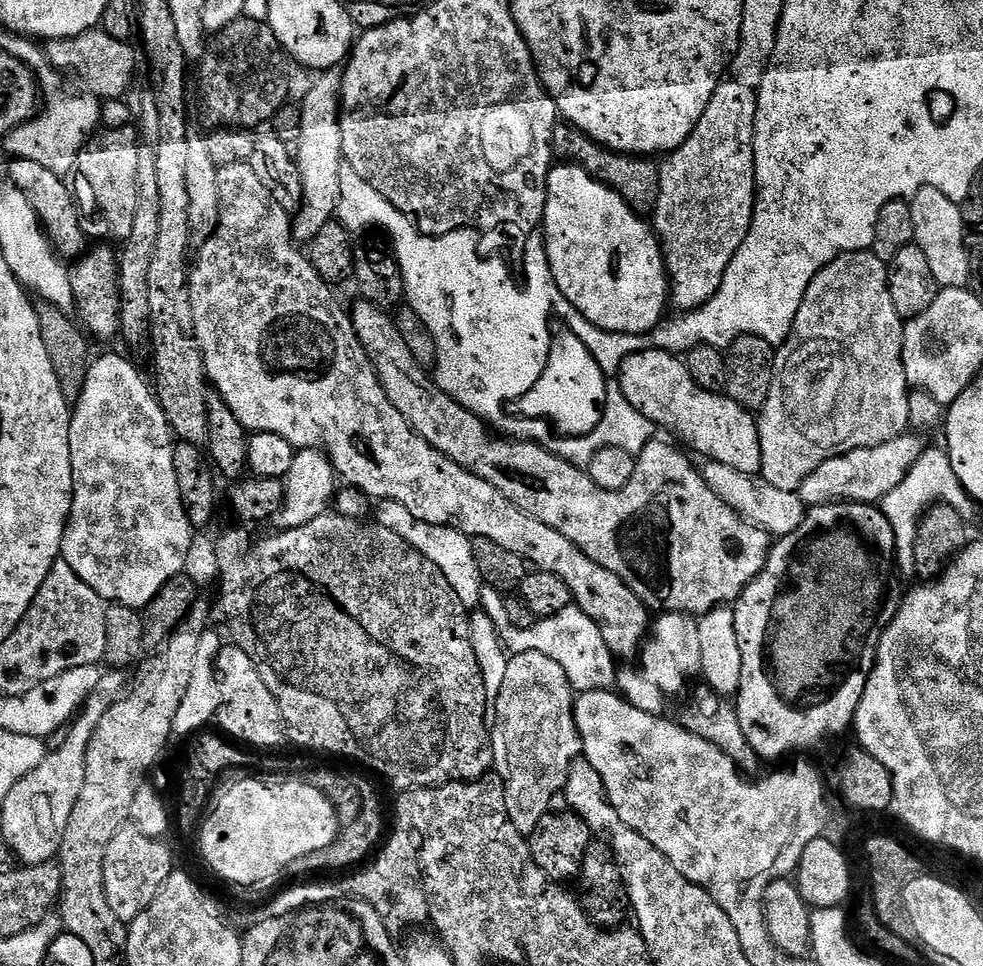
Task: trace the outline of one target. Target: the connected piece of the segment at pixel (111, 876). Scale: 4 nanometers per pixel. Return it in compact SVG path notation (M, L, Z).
M132 826L120 829L110 842L105 866L105 892L106 900L120 922L138 918L174 871L172 852L164 844L163 839L144 836Z

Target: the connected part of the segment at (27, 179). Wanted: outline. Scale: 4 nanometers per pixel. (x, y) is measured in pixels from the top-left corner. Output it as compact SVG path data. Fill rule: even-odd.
M15 157L9 162L9 166L6 166L7 177L30 203L36 216L39 217L45 233L53 242L56 252L61 257L66 256L73 260L82 256L87 251L88 236L82 225L82 216L75 195L71 187L69 185L67 187L65 184L67 181L34 160Z

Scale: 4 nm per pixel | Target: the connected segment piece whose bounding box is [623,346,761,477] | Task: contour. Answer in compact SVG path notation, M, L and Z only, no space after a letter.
M648 346L644 352L636 352L625 357L623 367L628 368L627 395L630 397L635 411L644 418L651 420L661 429L669 428L677 441L685 440L687 447L701 457L711 458L722 466L730 466L742 474L755 477L760 471L760 426L755 416L749 409L737 400L728 399L727 395L707 392L692 381L688 372L688 365L679 355Z

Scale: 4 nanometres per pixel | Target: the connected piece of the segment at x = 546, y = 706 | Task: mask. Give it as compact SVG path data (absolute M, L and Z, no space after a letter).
M517 652L506 666L501 692L494 703L494 723L490 728L495 759L508 771L506 795L508 813L519 832L535 832L543 816L549 815L552 803L563 793L571 763L581 755L580 731L576 728L576 709L572 681L558 662L539 652Z

